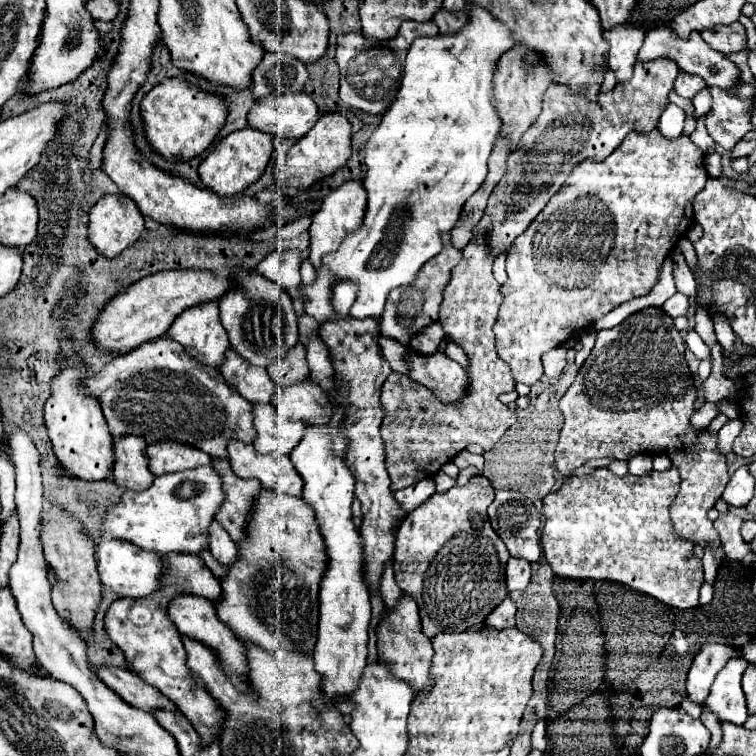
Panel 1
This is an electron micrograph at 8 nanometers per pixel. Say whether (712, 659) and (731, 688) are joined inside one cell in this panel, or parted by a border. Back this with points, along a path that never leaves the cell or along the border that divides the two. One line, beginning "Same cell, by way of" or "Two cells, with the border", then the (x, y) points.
Two cells, with the border (704, 705), (719, 672), (729, 660), (740, 656)

